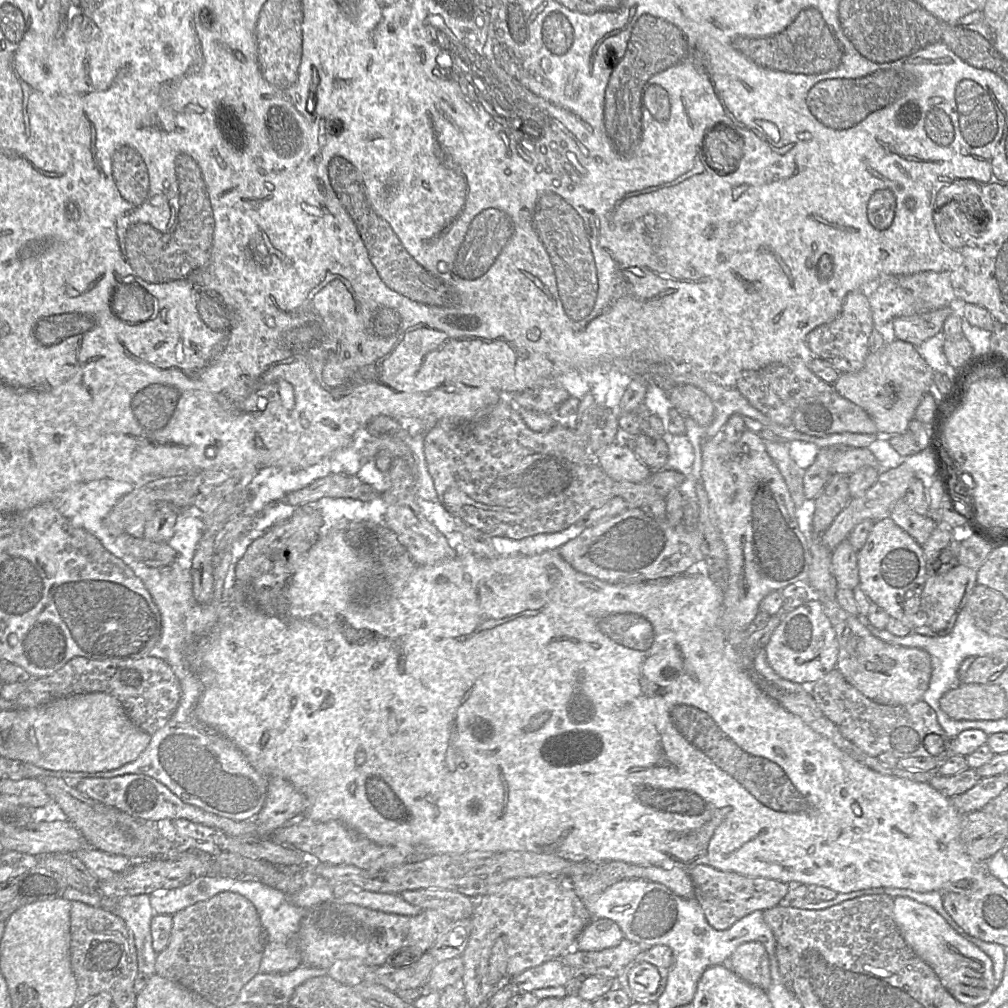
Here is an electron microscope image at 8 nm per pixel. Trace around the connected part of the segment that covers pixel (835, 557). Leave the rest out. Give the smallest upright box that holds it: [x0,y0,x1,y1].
[831,539,858,590]

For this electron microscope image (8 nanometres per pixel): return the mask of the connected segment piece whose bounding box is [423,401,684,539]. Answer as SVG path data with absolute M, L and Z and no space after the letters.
M507 401L498 402L465 423L432 426L424 435L423 453L437 499L445 510L456 520L489 537L522 539L559 532L612 498L623 499L627 508L640 508L644 502L666 499L684 480L682 473L662 469L651 472L641 483L615 481L590 456L588 449L578 445L572 430L555 423L549 431L532 431Z

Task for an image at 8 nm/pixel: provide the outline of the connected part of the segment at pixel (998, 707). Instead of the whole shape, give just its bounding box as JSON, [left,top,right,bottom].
[940,683,1007,721]

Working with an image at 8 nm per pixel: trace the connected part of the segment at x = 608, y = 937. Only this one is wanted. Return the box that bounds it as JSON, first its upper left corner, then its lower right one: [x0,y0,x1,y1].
[572,919,623,951]

